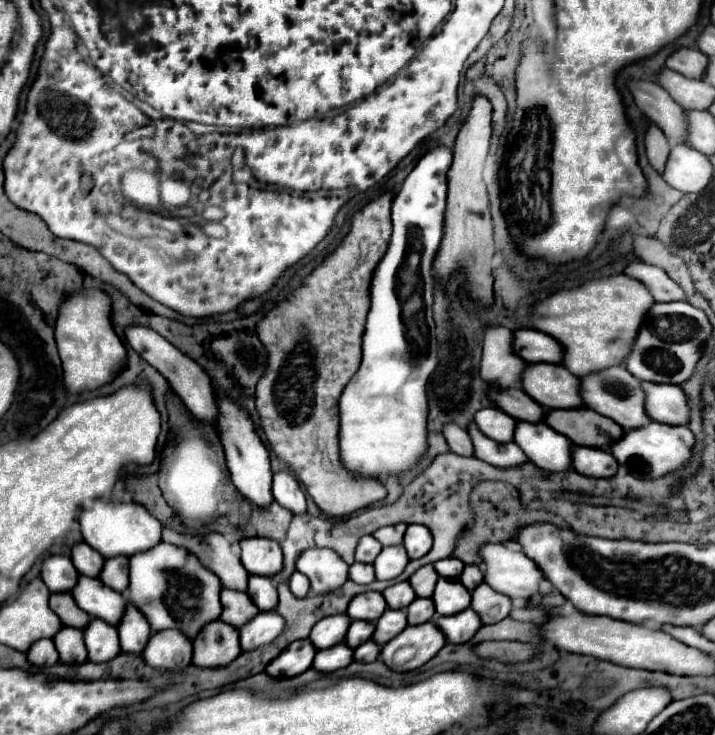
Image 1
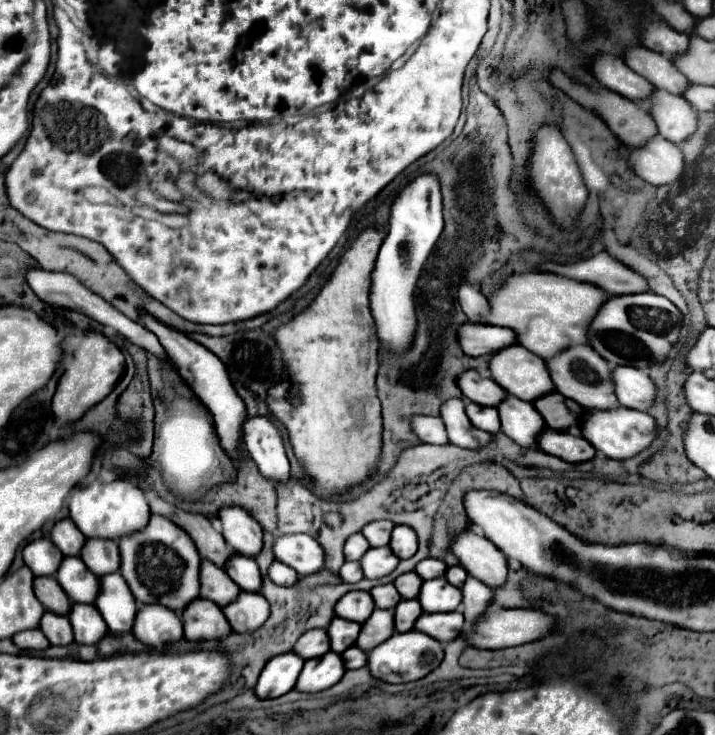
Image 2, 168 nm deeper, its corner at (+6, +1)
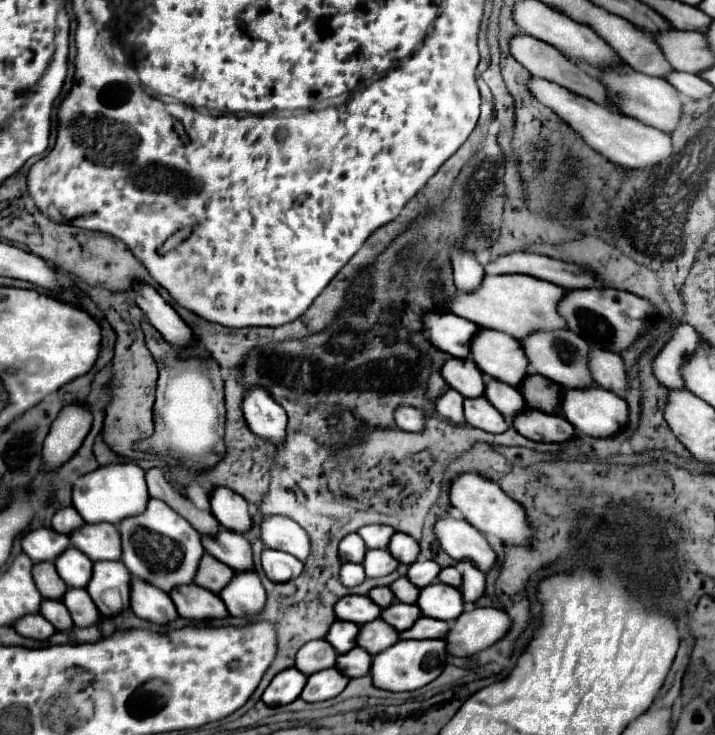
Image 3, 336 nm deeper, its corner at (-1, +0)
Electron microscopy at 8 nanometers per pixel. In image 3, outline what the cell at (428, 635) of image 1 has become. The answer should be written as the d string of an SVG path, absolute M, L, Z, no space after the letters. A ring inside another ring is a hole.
M398 640L392 648L386 648L374 658L372 680L374 680L374 686L392 690L392 692L416 690L436 680L444 670L442 668L444 662L446 662L446 642L444 640Z

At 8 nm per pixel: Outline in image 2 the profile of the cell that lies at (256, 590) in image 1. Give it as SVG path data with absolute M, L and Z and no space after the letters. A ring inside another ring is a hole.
M235 551L229 557L229 567L225 567L227 575L243 589L251 593L259 593L261 589L261 575L255 559L249 559L247 555L237 555Z

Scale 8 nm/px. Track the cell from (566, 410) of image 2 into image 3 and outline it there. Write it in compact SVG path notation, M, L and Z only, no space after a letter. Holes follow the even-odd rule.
M532 374L528 376L528 380L524 380L524 384L520 386L520 392L528 408L534 408L546 414L556 414L562 404L564 388L540 374Z

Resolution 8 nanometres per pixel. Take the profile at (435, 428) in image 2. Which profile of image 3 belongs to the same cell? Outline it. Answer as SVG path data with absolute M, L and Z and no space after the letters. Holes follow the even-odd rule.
M412 406L398 408L396 410L396 424L406 432L422 432L426 428L426 414L412 408Z

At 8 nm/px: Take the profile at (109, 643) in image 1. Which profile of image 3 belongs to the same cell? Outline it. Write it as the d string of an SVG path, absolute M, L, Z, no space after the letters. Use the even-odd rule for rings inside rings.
M70 588L66 594L64 594L64 606L68 608L72 620L76 626L80 628L88 628L88 626L94 626L98 624L100 620L100 612L98 608L92 604L92 598L88 596L86 590L80 590L80 588Z

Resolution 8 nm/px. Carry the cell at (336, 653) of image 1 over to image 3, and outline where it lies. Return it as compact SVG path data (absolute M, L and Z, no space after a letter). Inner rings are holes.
M324 668L308 676L308 682L300 694L306 702L322 702L338 696L350 680L338 668Z

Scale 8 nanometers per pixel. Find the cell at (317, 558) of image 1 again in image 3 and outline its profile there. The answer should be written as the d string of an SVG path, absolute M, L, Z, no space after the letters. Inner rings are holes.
M272 516L264 518L262 526L262 540L272 550L282 550L292 556L296 556L300 562L306 562L310 556L310 538L304 528L300 528L294 520L288 520L284 516Z

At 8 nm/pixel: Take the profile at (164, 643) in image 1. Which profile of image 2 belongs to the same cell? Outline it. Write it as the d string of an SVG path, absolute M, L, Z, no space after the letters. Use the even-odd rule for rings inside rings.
M151 603L149 607L139 607L133 633L145 645L163 645L183 637L183 623L175 611Z

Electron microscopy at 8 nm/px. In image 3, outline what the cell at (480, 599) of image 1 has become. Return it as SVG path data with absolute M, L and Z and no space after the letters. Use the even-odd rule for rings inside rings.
M458 562L456 566L462 576L464 576L464 582L462 582L462 596L464 596L464 602L466 604L474 604L476 600L480 600L484 594L486 594L486 576L484 572L480 572L474 564L470 562Z

